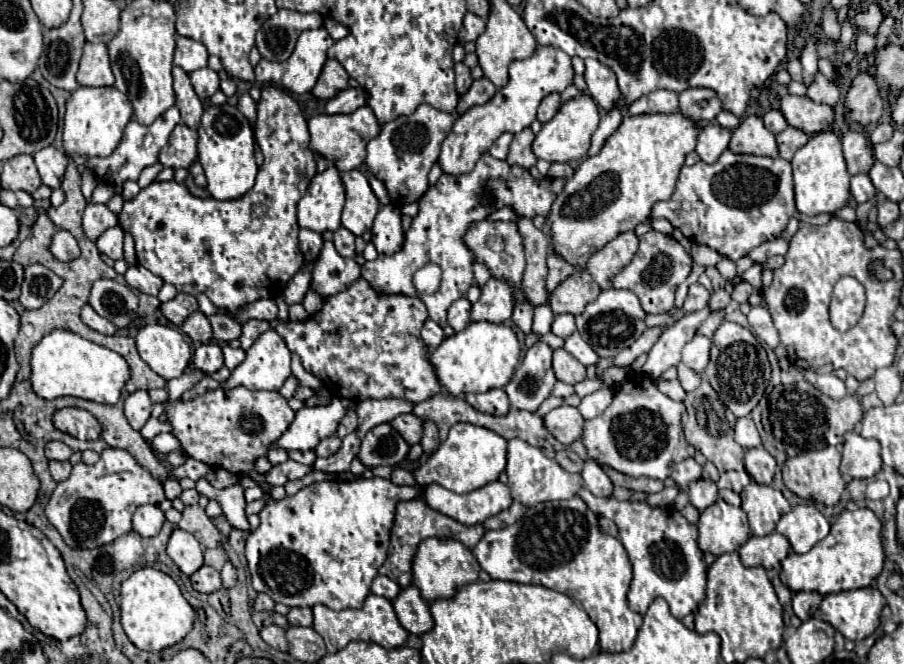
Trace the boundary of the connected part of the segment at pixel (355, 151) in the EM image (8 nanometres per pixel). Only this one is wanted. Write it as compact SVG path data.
M363 106L355 110L353 114L317 114L309 120L309 150L325 160L329 160L339 172L347 172L353 168L359 168L365 162L365 146L367 140L375 138L379 134L379 122L375 120L375 114L369 106Z

